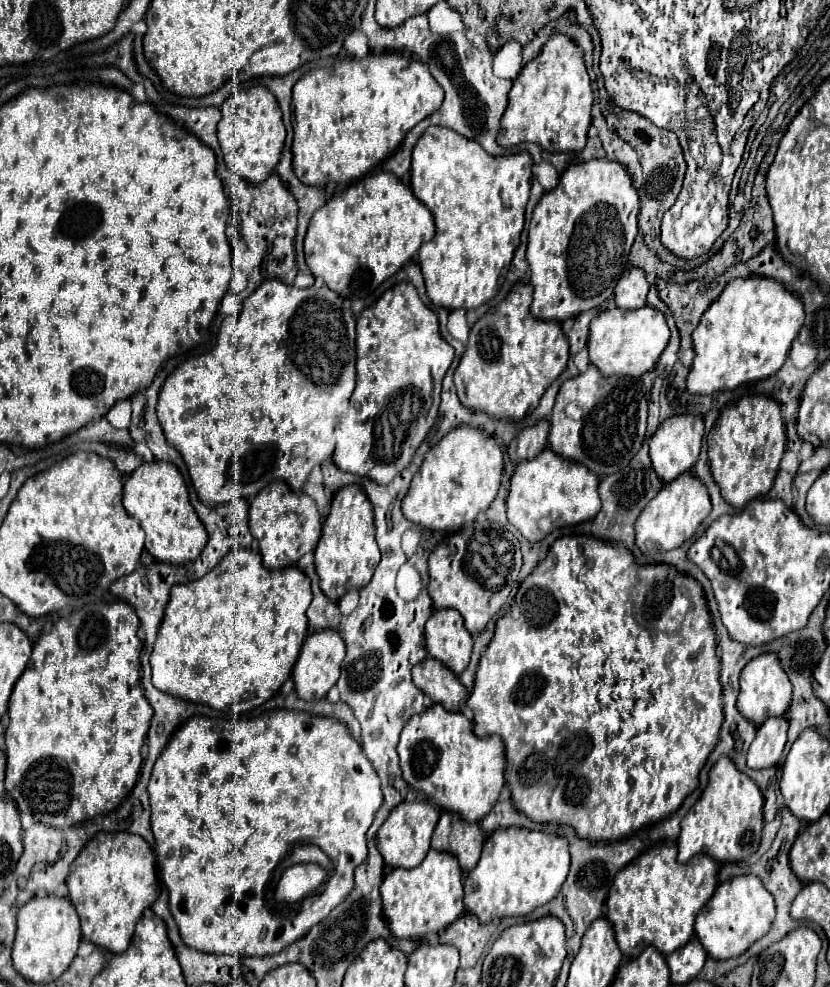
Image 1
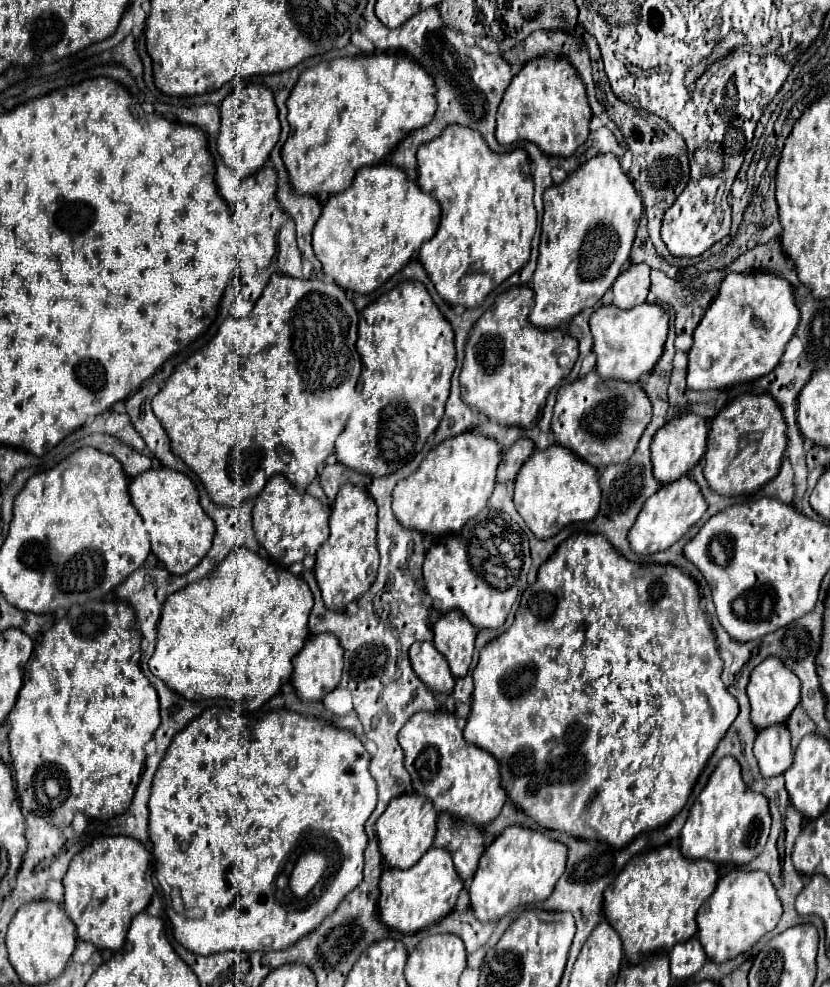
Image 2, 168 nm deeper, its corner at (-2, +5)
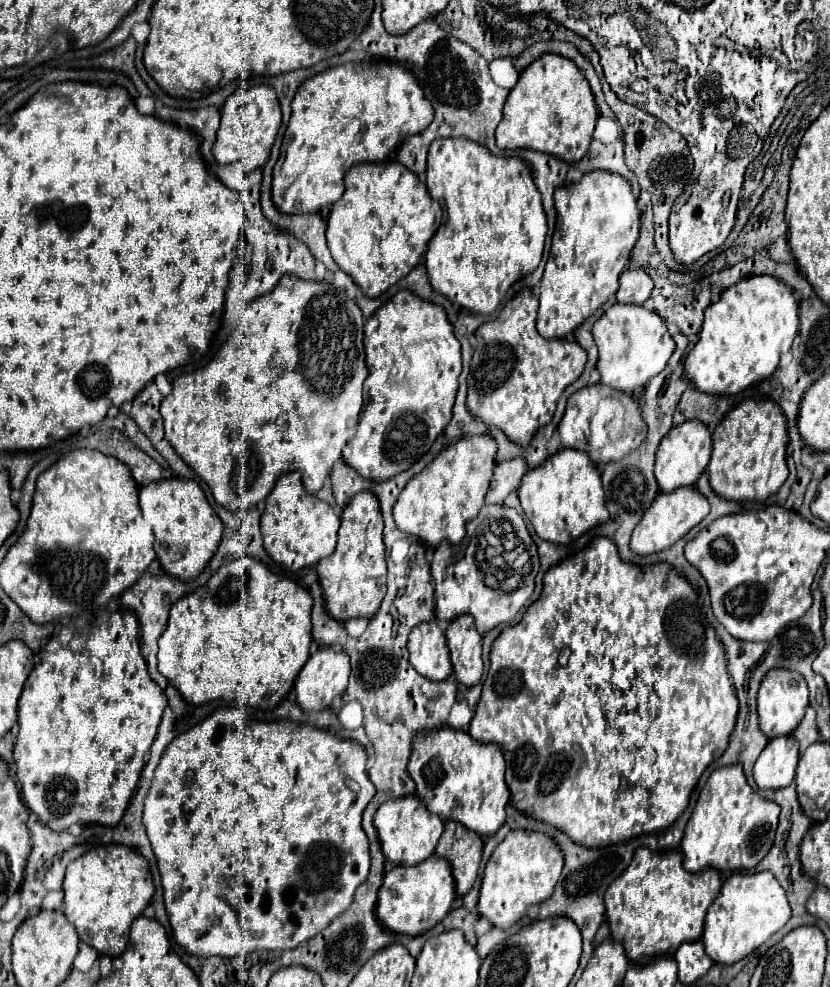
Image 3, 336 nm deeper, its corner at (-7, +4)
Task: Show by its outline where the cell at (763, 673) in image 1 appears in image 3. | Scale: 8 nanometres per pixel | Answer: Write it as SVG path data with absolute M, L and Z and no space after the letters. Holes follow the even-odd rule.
M775 668L767 672L767 678L763 678L757 698L757 712L759 712L759 726L761 732L771 740L777 736L793 734L799 726L801 718L805 716L805 710L809 706L809 690L805 678L799 678L799 674L783 668Z

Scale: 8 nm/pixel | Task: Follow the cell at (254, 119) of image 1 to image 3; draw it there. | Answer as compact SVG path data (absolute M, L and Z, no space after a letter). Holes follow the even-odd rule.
M255 86L235 92L227 98L221 108L221 126L217 130L217 140L213 144L213 156L219 164L245 162L249 170L261 168L267 162L271 146L275 142L277 130L281 126L281 108L271 86Z

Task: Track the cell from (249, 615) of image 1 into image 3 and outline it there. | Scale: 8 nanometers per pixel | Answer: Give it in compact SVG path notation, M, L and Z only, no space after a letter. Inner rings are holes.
M243 556L221 566L197 592L175 602L165 632L159 638L159 672L189 704L235 700L253 708L273 710L293 688L311 648L311 594L289 578L273 574L263 562Z

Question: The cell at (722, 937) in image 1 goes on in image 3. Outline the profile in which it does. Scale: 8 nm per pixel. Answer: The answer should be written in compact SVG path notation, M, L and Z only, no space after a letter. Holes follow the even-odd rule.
M771 872L757 874L733 874L723 882L723 888L711 904L701 942L707 956L719 964L733 964L759 948L777 930L781 930L791 918L791 908L785 890L779 886Z

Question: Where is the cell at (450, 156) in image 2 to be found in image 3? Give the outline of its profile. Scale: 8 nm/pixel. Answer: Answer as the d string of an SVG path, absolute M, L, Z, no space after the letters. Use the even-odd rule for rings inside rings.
M437 138L429 148L427 190L433 190L435 196L443 196L447 208L447 222L439 226L425 254L431 288L473 314L491 314L505 298L509 286L531 274L543 256L547 218L531 170L527 170L527 164L519 158L493 156L485 146L467 138Z

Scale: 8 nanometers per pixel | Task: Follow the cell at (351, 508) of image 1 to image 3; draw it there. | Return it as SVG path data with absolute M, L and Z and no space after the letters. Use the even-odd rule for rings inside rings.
M359 492L345 506L339 528L339 542L331 556L317 564L319 584L323 588L325 610L331 618L347 622L351 618L371 618L377 614L387 592L387 564L383 544L383 516L373 492Z

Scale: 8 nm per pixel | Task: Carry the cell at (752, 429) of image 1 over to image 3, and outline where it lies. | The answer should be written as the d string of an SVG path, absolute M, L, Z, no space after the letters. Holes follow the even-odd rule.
M745 400L713 430L713 454L707 466L711 488L725 500L765 500L787 480L787 426L783 412L771 400Z

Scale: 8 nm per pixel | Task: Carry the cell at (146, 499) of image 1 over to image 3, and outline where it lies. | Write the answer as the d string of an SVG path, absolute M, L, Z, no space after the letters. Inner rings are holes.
M169 478L169 480L151 482L151 486L143 486L139 490L139 506L141 506L143 516L147 520L151 520L151 528L155 534L155 552L161 562L161 568L181 582L195 580L203 572L203 568L209 564L213 554L217 552L219 542L221 542L221 530L223 530L221 520L215 514L215 510L209 506L207 496L201 490L201 486L193 480L183 480L183 478Z

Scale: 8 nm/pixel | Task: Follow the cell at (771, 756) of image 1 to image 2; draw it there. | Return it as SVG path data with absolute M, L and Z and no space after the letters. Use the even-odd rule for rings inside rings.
M782 723L762 729L754 743L754 757L762 777L782 775L792 765L794 757L788 727Z

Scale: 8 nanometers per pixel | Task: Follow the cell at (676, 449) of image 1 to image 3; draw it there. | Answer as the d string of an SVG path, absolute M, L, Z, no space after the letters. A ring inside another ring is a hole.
M689 420L685 424L675 426L659 444L657 460L655 460L655 478L663 492L671 492L683 486L693 486L697 478L709 464L711 456L711 432L701 422Z

